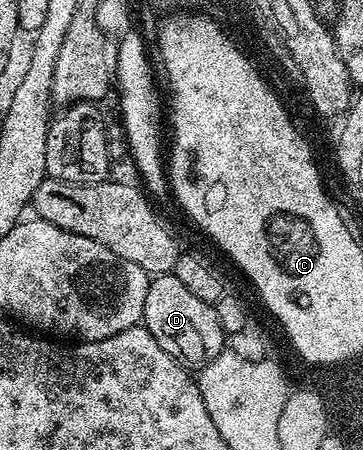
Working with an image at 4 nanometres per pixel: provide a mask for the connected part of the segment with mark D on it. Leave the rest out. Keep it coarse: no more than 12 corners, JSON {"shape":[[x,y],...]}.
{"shape":[[173,274],[148,283],[142,327],[184,366],[224,351],[214,307]]}

